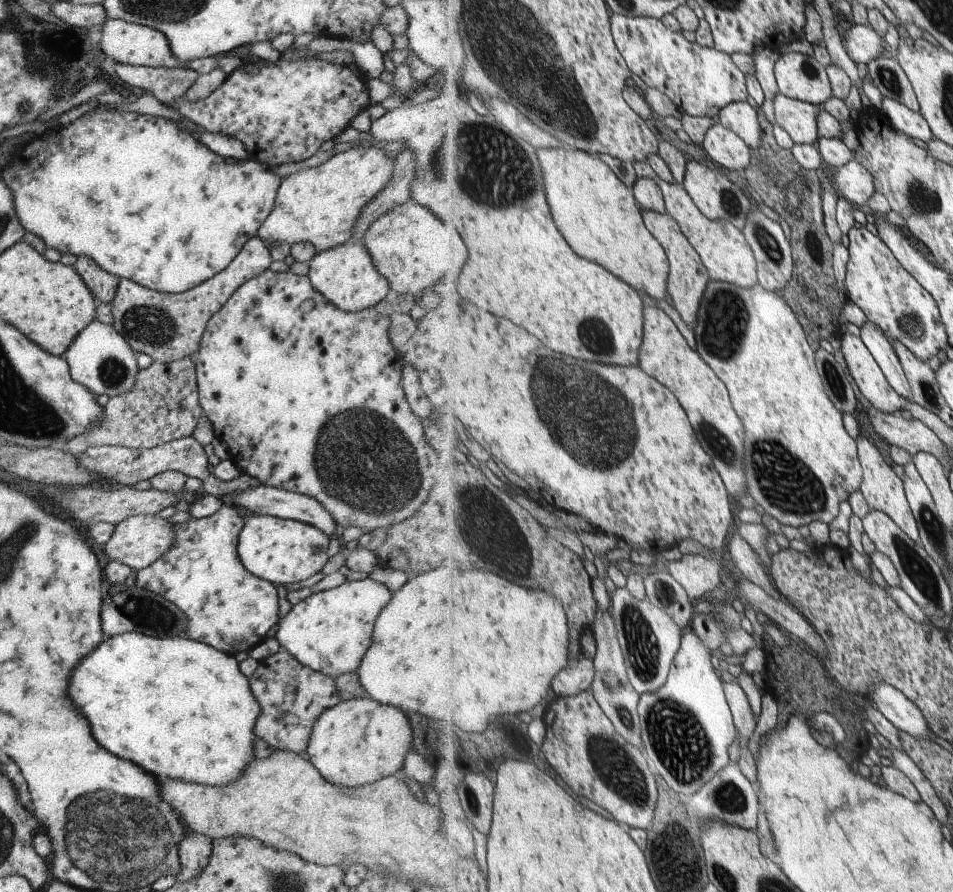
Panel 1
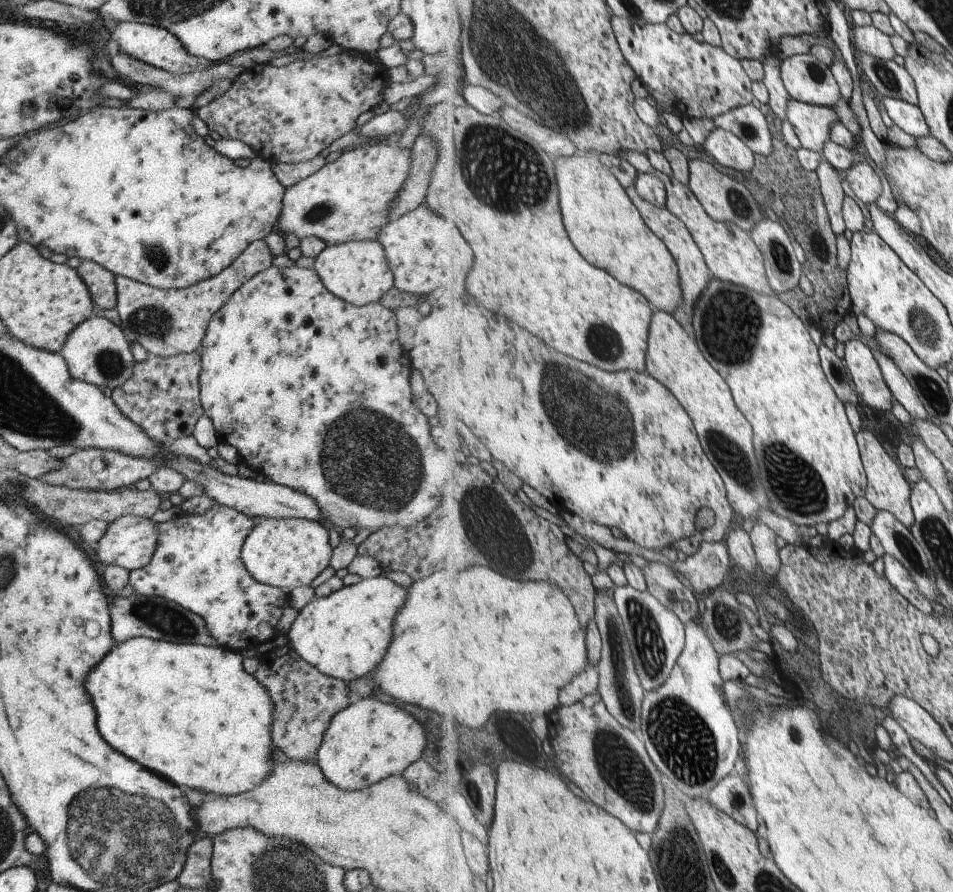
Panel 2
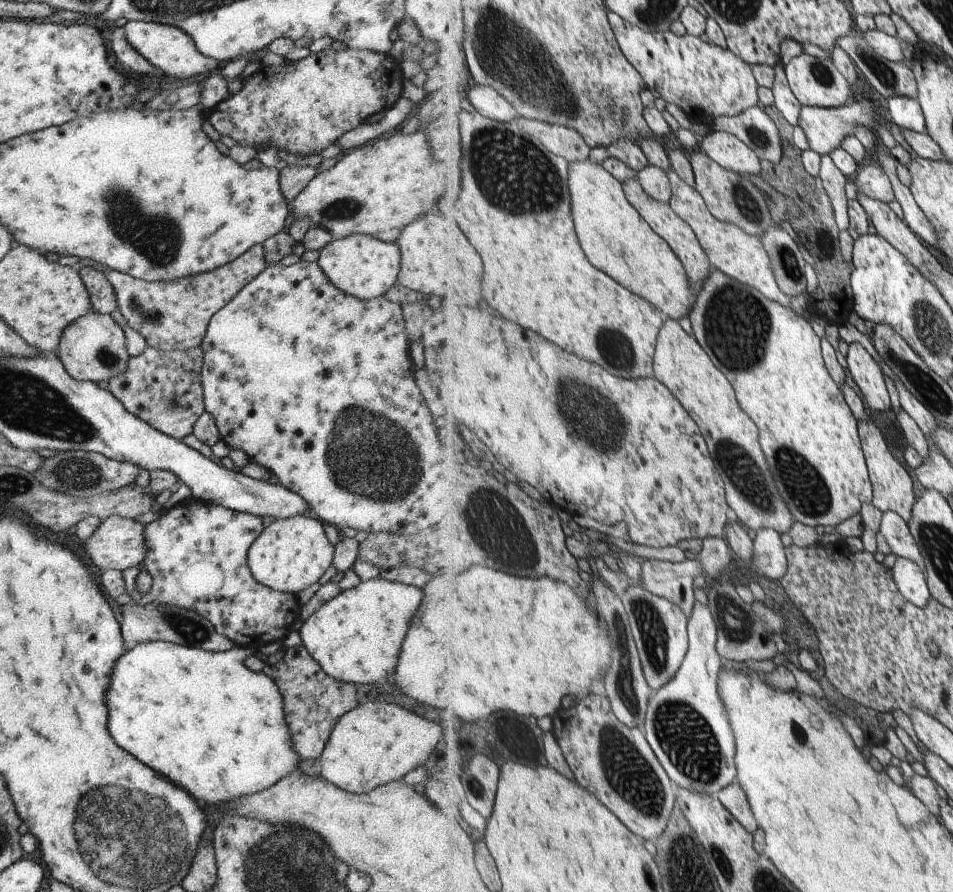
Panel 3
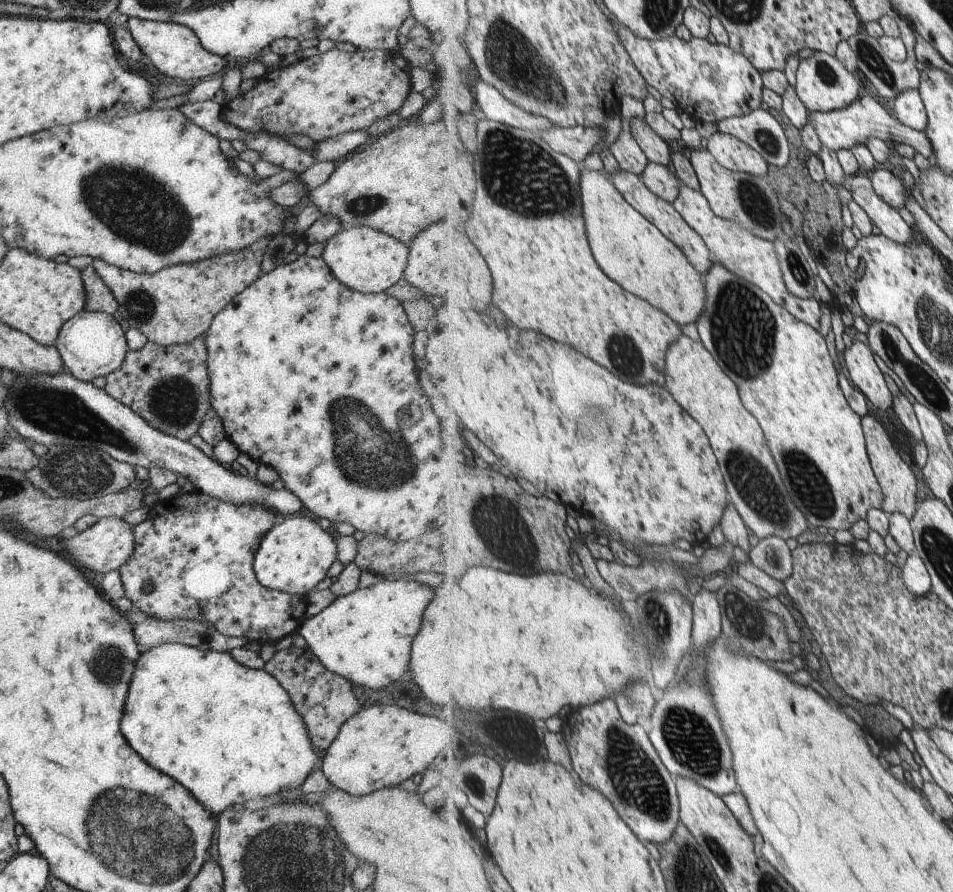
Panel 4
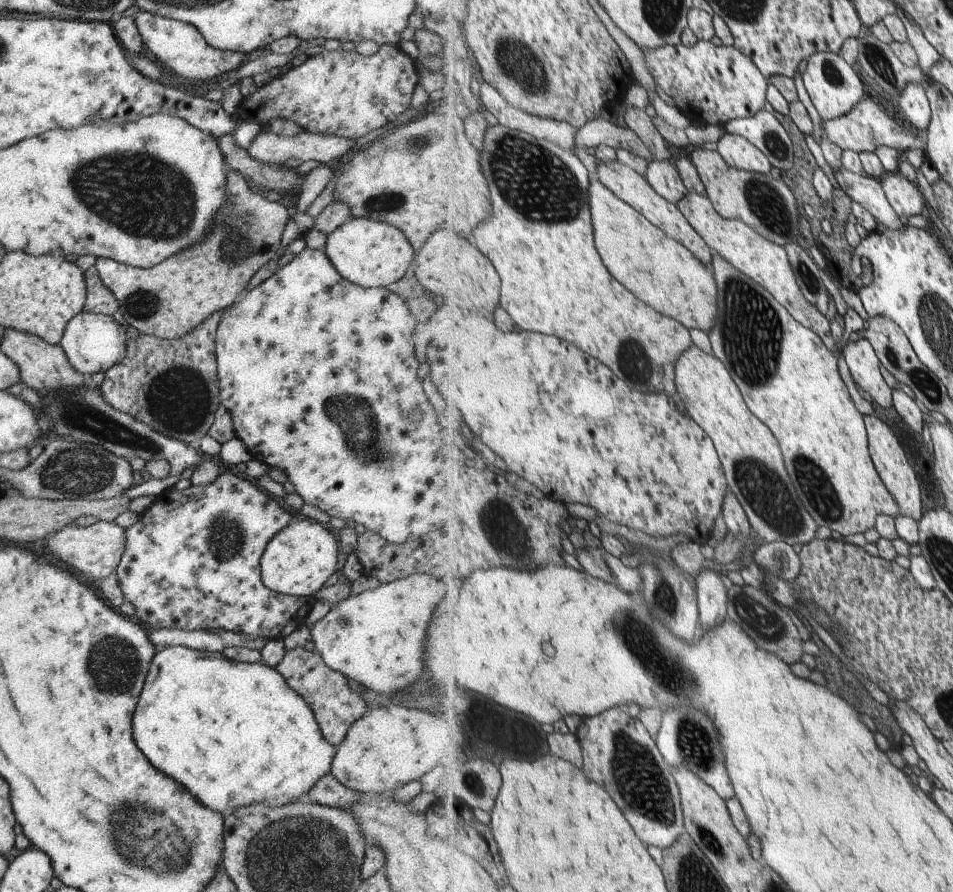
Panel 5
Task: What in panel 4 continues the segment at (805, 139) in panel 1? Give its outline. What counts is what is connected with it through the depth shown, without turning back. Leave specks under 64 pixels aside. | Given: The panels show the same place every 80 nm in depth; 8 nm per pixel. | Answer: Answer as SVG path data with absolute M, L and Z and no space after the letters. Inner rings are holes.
M871 96L857 99L852 105L841 110L828 113L810 111L810 119L813 121L813 128L816 130L821 147L829 147L830 149L840 151L841 149L852 149L857 145L866 145L870 138L876 138L891 144L907 144L929 160L931 160L934 154L932 142L925 131L921 132L903 124L897 117L893 118L893 114L887 112Z

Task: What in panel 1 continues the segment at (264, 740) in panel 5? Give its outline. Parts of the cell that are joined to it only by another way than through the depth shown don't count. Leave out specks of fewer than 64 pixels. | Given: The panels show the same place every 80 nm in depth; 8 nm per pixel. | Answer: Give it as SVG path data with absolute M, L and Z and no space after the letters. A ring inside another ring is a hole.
M141 633L111 637L93 650L69 678L69 698L85 714L97 744L161 779L218 787L242 777L254 759L254 727L260 706L234 655L189 638L155 638Z

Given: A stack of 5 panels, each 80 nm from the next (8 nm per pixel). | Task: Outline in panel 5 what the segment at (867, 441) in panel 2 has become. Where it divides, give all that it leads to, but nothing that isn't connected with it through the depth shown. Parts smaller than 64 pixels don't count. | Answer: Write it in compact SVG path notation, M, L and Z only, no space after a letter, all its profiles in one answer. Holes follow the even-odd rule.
M873 414L865 415L864 419L868 428L870 454L872 455L873 462L876 464L877 470L880 472L881 478L900 504L902 514L920 521L925 514L924 494L921 486L919 486L919 480L917 480L917 474L915 474L913 466L909 466L907 452L905 452L901 440L899 440L899 436L895 436L895 432L881 418L877 418Z

